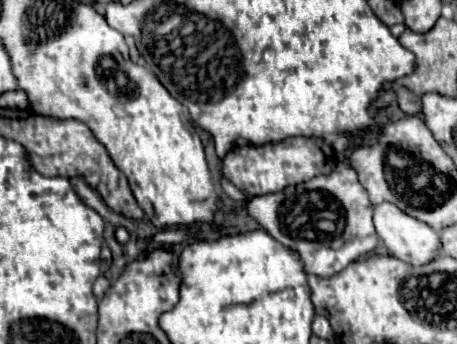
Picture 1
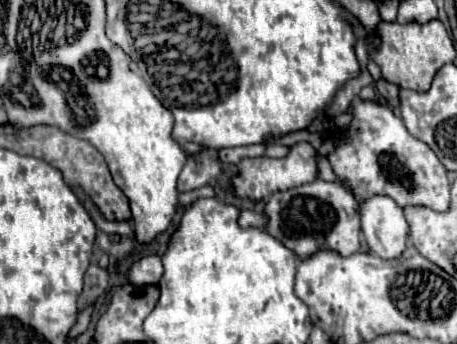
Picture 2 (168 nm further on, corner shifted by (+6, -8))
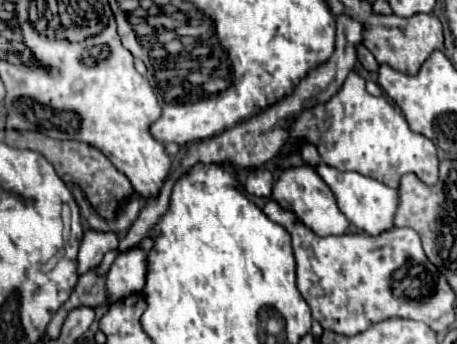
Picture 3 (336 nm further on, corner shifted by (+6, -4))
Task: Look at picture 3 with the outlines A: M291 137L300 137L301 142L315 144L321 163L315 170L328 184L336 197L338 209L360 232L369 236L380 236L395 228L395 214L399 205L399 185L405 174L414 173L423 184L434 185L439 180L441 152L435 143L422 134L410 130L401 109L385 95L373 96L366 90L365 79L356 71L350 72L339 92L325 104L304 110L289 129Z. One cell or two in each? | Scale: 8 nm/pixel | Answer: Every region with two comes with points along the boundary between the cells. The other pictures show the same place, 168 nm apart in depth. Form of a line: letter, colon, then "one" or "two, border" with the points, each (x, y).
A: two, border (321, 162), (323, 161), (339, 170), (357, 171), (398, 189)

